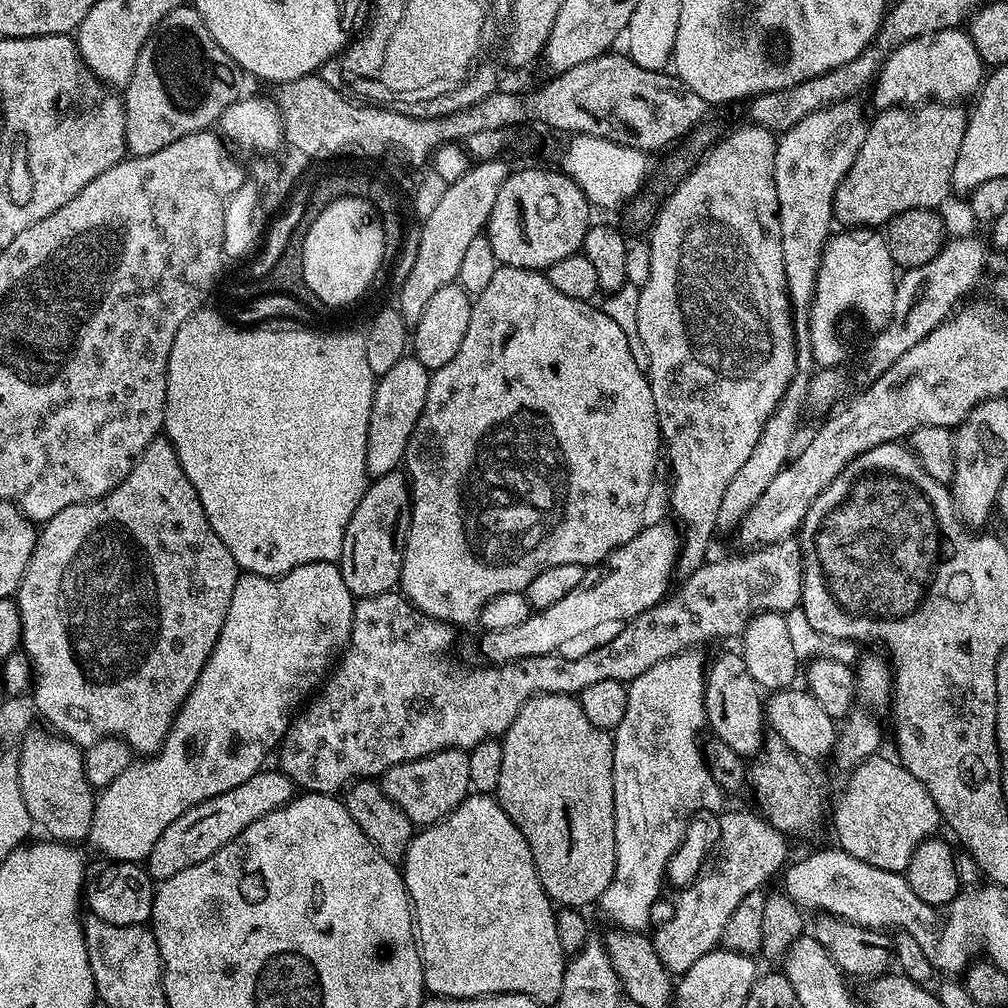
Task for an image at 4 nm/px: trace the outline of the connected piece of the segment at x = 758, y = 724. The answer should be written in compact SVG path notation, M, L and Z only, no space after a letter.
M724 652L709 663L704 677L704 718L712 736L722 738L734 754L745 758L755 757L766 735L765 701L760 700L762 689L746 668L741 653Z

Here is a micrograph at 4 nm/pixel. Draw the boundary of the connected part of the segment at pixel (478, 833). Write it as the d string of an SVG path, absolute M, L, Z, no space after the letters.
M470 794L444 819L439 820L436 824L421 827L413 835L412 841L410 841L404 852L402 875L404 885L408 891L408 898L412 902L414 931L418 937L420 967L424 973L424 986L433 997L445 1000L473 1000L479 996L513 992L514 994L529 996L530 999L538 1001L541 1006L555 1005L556 999L562 994L566 967L566 957L562 945L558 943L557 909L538 878L536 863L530 854L530 846L526 842L522 830L518 830L518 826L514 826L514 822L508 817L506 810L502 810L500 801L496 799L495 795Z

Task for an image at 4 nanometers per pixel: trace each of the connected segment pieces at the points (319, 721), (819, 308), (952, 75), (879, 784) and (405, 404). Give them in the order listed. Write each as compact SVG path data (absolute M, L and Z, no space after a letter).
M799 539L778 540L745 552L748 552L745 556L728 556L725 560L709 559L694 574L683 577L684 585L677 592L675 589L650 610L617 627L616 636L581 656L535 656L484 668L459 668L448 657L448 651L456 644L457 629L444 620L419 612L399 591L361 596L356 600L350 638L334 671L311 701L313 704L289 723L278 745L279 771L286 773L293 785L304 792L336 794L353 783L354 778L380 778L386 770L407 760L417 760L447 748L471 750L482 742L503 737L531 696L541 696L543 692L570 696L586 690L586 686L594 686L594 682L630 682L638 674L646 674L650 666L658 666L658 662L679 652L704 646L700 644L707 640L739 637L757 613L786 614L792 608L799 608L804 573Z
M858 228L855 234L835 233L824 245L820 270L815 282L815 298L808 314L808 336L817 367L839 367L846 356L838 337L838 324L846 313L856 312L868 322L871 331L880 331L893 316L897 275L886 239L870 228Z
M960 28L942 30L930 37L914 38L890 54L874 80L873 109L919 106L929 102L964 102L960 100L979 93L985 79L986 65L967 31Z
M877 754L863 760L847 773L845 780L848 781L832 808L832 828L836 831L835 843L841 852L858 858L858 862L878 866L878 870L904 874L908 871L914 850L918 850L924 841L933 839L939 833L936 831L942 828L942 821L938 806L934 806L934 798L930 798L926 786L922 786L922 782L918 782L918 778L914 778L914 774L910 774L910 770L906 770L903 764L892 760L887 760L884 754Z
M405 354L397 365L377 379L367 431L366 464L369 477L375 478L395 471L403 463L410 434L426 402L430 376L431 371L416 356Z

